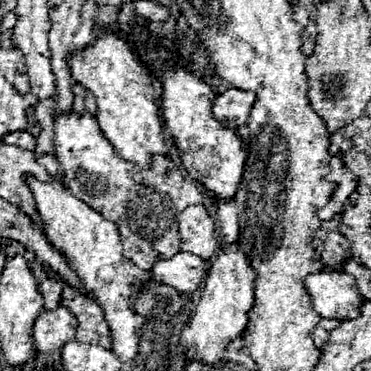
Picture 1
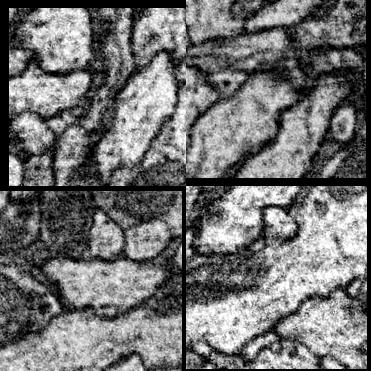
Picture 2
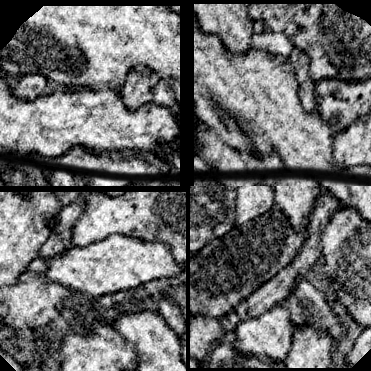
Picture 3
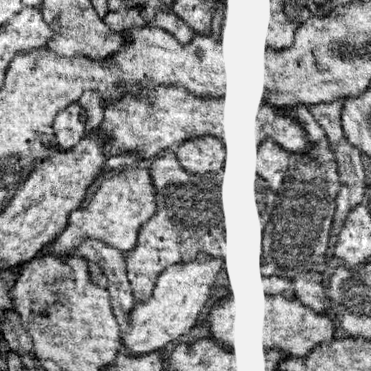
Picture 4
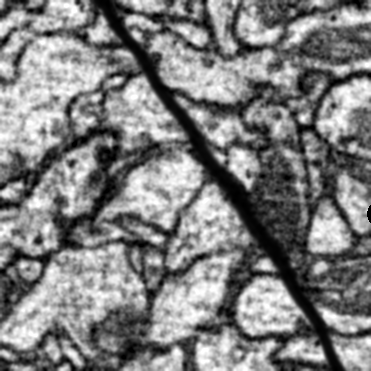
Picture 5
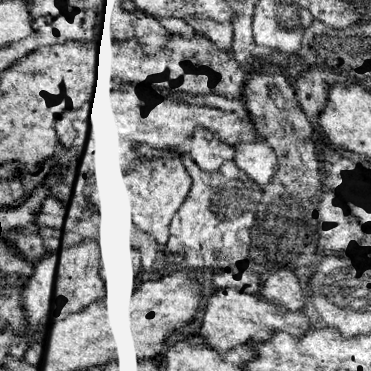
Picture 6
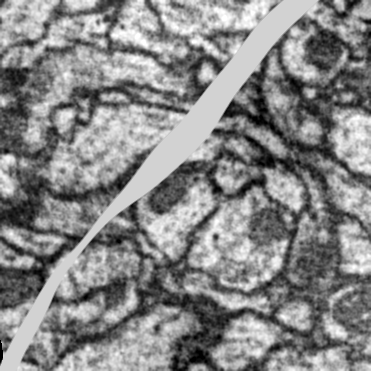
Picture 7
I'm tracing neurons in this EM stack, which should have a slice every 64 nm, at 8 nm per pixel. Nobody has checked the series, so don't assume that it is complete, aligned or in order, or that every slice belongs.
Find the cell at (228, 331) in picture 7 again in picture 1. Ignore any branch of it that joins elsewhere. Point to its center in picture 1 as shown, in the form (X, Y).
(15, 303)

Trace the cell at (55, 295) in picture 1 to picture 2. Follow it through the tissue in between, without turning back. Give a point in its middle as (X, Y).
(63, 119)

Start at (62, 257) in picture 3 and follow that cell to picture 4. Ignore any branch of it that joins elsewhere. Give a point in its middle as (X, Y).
(179, 293)

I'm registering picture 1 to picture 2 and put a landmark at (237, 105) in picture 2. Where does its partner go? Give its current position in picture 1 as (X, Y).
(111, 108)

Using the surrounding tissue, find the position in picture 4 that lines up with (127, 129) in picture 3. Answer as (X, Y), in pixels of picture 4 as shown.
(88, 169)

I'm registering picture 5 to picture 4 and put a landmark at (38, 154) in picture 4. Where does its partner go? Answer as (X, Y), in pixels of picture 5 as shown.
(56, 144)

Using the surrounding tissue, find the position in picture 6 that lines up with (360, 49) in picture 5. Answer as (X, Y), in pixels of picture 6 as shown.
(363, 54)

